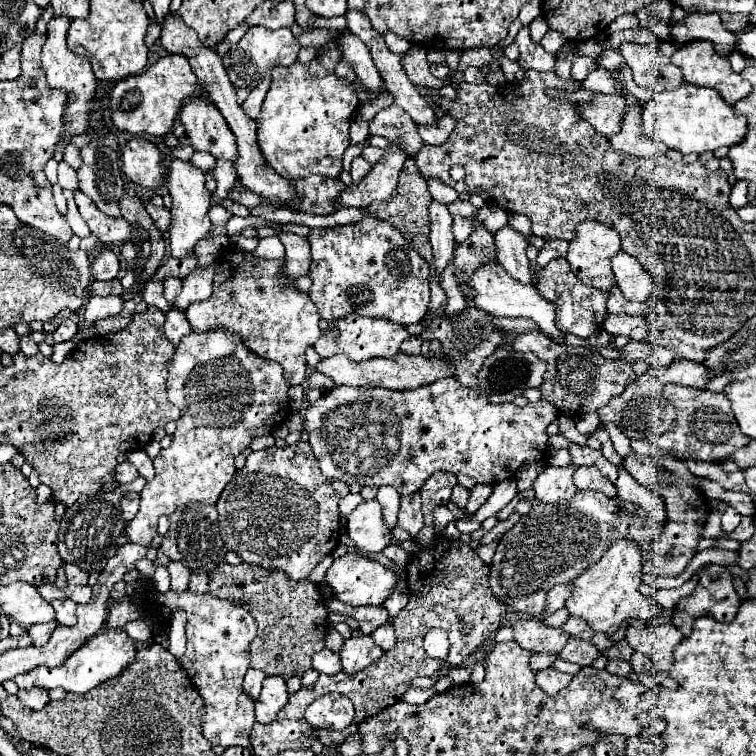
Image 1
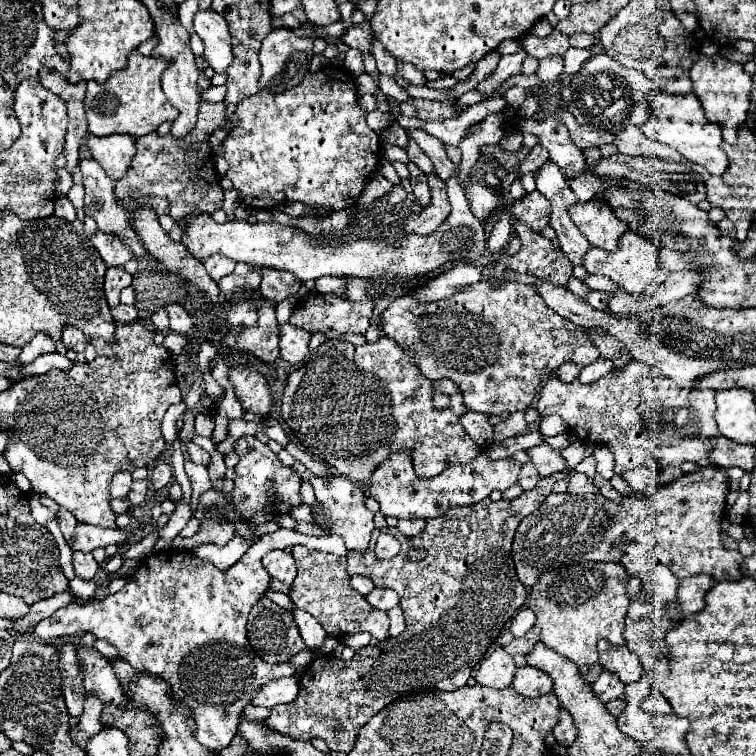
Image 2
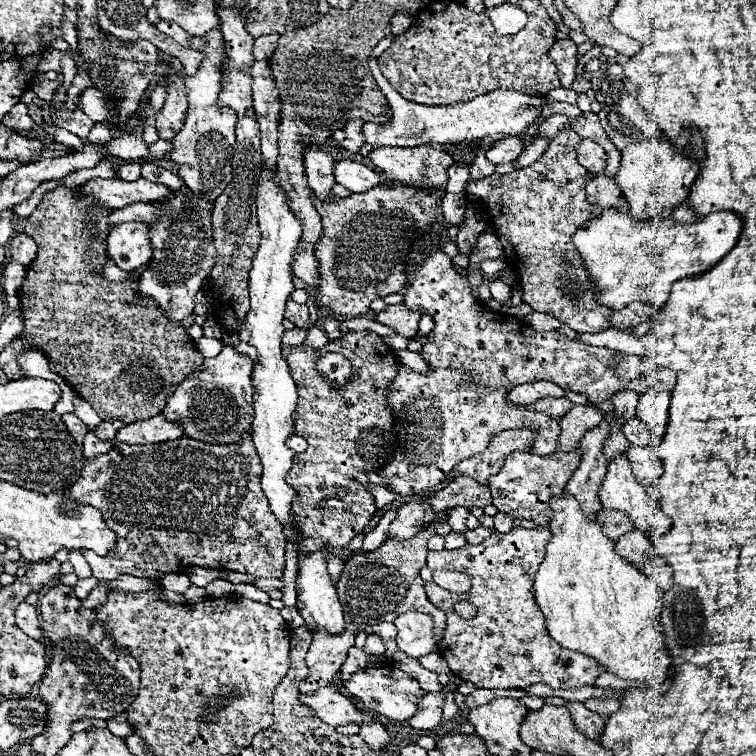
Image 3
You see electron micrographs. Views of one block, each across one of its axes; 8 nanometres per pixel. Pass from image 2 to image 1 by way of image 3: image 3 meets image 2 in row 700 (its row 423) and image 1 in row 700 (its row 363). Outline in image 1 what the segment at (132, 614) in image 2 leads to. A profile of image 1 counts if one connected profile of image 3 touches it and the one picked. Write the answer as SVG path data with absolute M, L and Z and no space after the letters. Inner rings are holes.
M152 586L138 588L138 596L148 596L148 610L158 610L158 602L170 610L182 608L188 614L186 624L186 654L180 658L184 668L196 670L194 686L206 704L206 714L202 716L202 732L208 742L220 746L250 746L250 730L254 726L254 700L250 700L242 690L242 680L248 670L248 644L256 636L256 620L246 612L244 606L236 606L228 600L220 600L212 594L158 594Z

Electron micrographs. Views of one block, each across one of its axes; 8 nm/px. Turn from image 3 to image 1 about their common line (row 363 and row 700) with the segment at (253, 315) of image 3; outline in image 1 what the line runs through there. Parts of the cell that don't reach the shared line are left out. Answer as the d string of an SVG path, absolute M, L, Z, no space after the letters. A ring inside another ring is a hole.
M268 676L262 684L262 694L256 700L256 720L262 724L274 722L280 708L286 704L288 692L286 682L280 676Z

